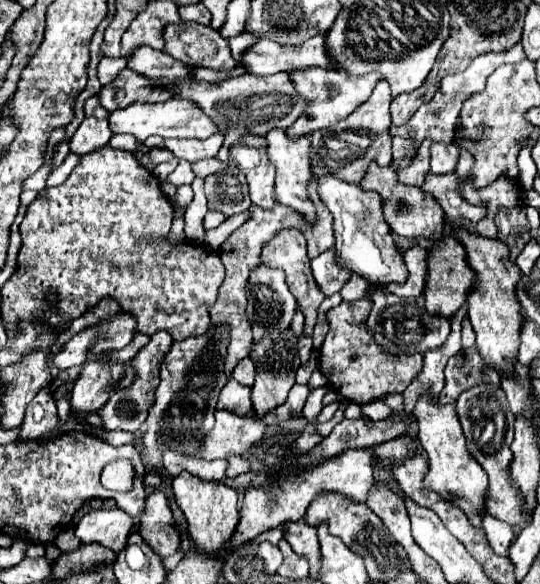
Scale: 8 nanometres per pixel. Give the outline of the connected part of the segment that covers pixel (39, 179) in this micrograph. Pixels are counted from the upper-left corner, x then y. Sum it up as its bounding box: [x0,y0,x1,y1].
[23,163,51,191]

